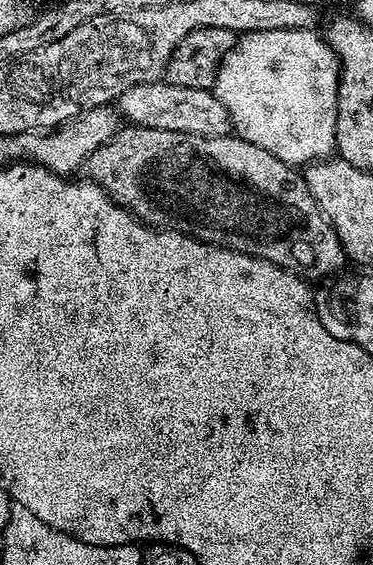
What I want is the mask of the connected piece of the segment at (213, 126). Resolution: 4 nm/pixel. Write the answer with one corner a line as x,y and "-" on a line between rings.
167,82
130,86
120,96
118,112
129,125
142,128
178,130
199,136
226,136
232,132
232,119
226,106
218,102
215,91
207,88
183,88

